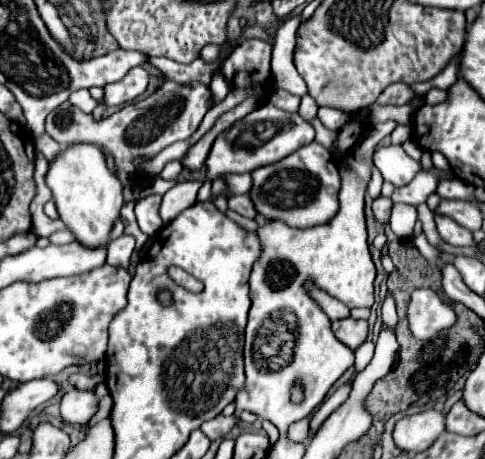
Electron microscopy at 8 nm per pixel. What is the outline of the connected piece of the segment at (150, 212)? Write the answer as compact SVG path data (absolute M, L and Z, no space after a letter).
M151 194L147 198L141 198L135 206L135 214L137 214L137 222L141 232L153 236L163 228L163 220L159 216L159 204L161 204L161 196L159 194Z

